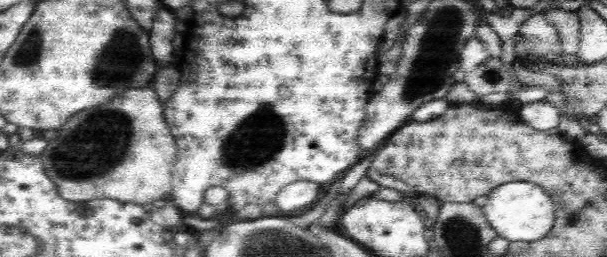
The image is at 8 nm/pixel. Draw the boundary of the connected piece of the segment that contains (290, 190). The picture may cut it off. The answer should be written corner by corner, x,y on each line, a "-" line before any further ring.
307,180
289,183
276,195
275,203
279,207
279,213
286,217
288,213
312,205
319,195
319,189
321,185

